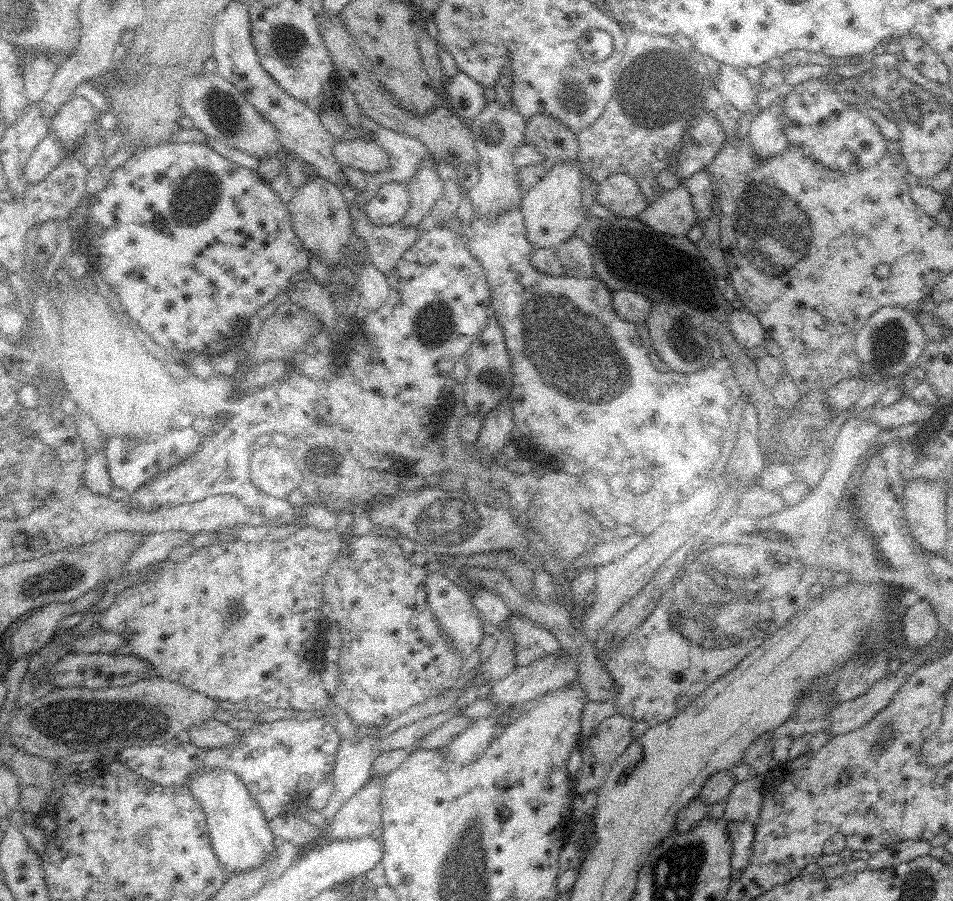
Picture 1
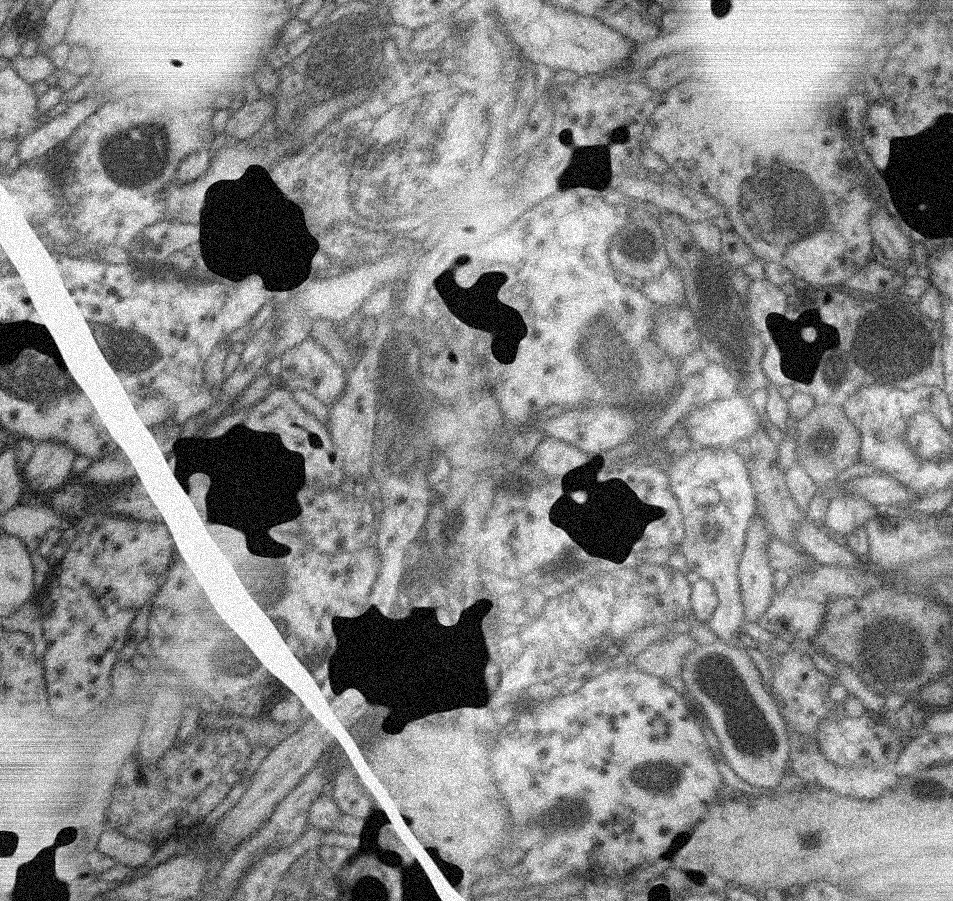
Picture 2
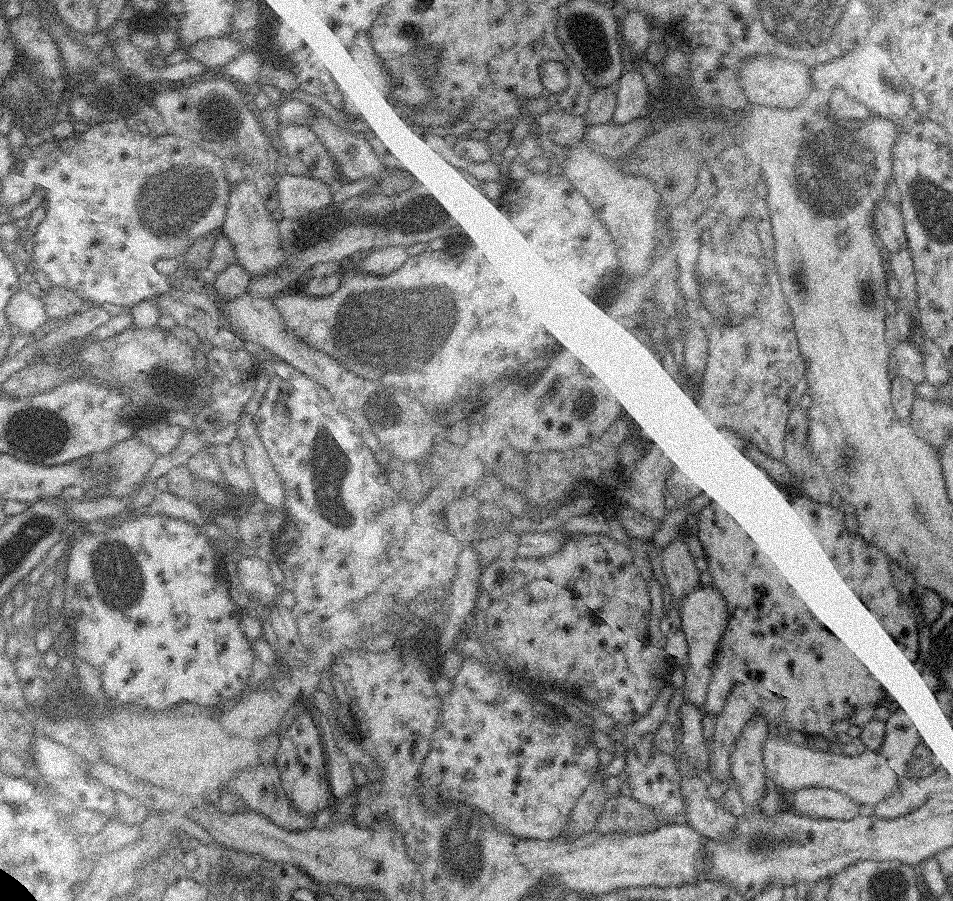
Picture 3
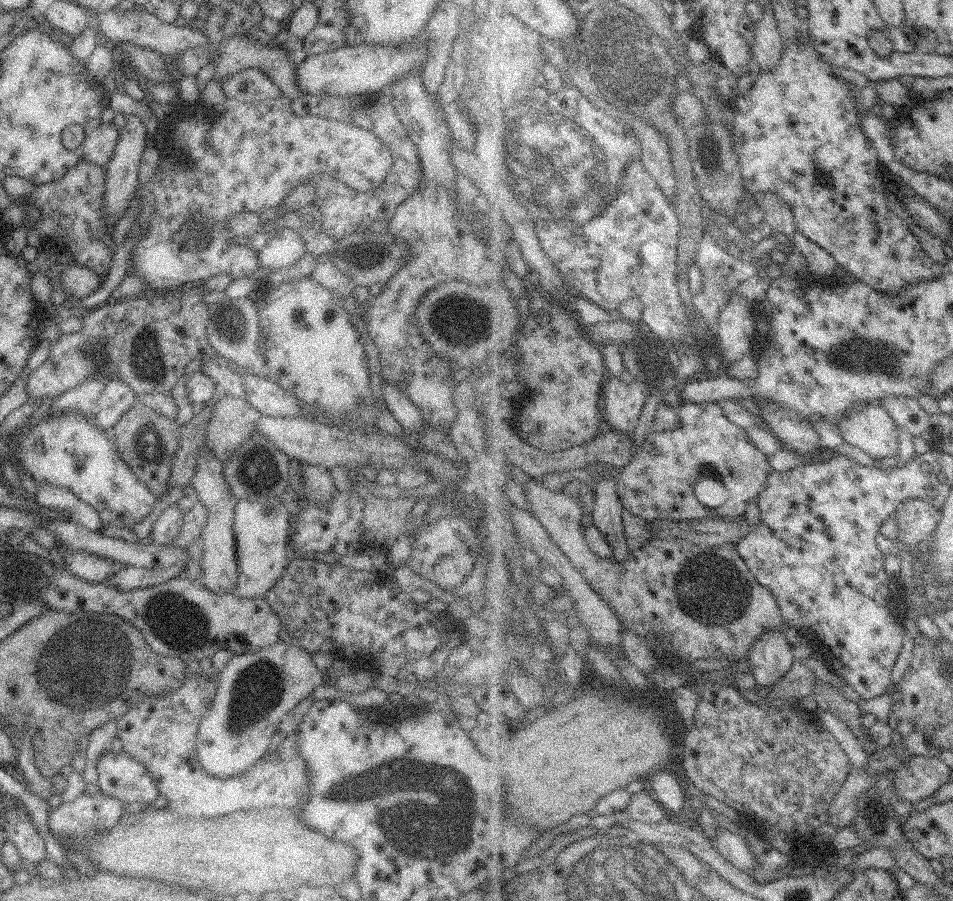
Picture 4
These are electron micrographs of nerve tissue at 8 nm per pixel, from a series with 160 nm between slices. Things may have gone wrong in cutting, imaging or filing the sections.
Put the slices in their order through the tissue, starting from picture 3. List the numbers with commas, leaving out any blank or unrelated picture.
3, 1, 2, 4

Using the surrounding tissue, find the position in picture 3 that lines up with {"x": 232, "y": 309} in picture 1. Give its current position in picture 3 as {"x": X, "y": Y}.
{"x": 228, "y": 620}

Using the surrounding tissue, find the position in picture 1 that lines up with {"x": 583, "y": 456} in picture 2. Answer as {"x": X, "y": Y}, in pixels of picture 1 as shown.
{"x": 483, "y": 359}

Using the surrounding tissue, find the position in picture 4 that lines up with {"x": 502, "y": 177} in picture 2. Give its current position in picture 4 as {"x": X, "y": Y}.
{"x": 470, "y": 190}

